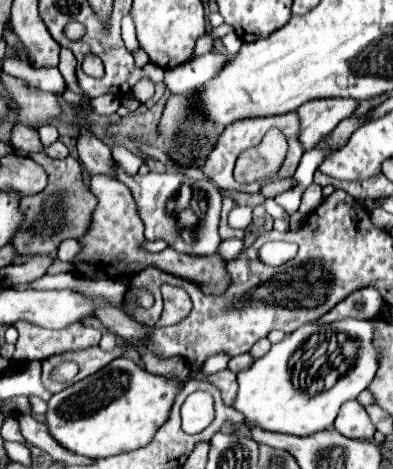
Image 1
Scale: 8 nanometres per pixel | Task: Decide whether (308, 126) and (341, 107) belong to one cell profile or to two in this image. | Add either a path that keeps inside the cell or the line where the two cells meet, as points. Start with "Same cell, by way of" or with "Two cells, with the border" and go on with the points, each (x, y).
Same cell, by way of (324, 120)

